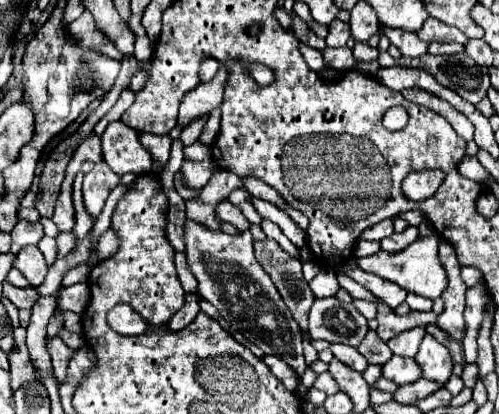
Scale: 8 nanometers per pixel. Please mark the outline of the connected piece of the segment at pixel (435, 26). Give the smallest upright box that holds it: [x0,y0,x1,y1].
[417,18,469,44]

